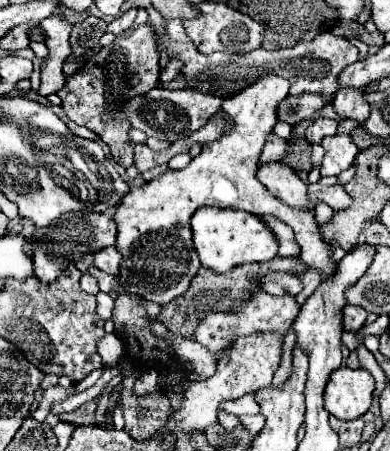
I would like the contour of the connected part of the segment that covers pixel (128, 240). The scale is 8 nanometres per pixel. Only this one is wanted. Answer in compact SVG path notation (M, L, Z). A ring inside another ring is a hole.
M272 73L260 75L254 83L224 101L224 115L228 115L236 125L232 131L222 135L218 141L204 145L202 153L194 157L186 169L168 169L144 187L132 187L122 199L114 213L114 223L118 229L116 249L122 253L118 277L128 293L166 305L188 291L196 271L202 269L196 249L192 247L190 219L198 207L205 206L244 210L254 215L274 215L294 229L296 241L302 247L302 263L320 271L322 281L336 275L338 261L332 259L330 245L322 239L320 225L314 215L310 211L284 205L256 179L260 151L278 121L276 111L280 101L288 97L288 91L290 83L286 79Z

